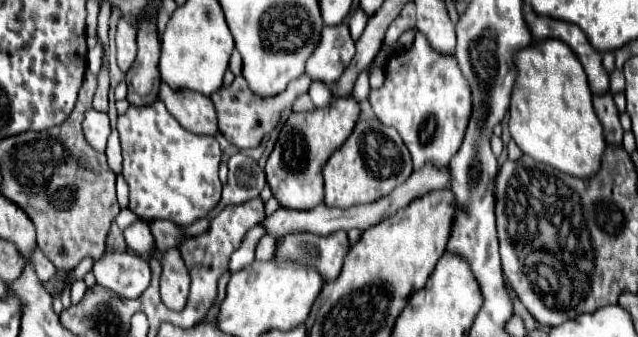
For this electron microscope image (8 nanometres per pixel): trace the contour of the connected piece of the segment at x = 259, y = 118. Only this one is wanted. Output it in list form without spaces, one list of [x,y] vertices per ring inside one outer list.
[[[243,75],[235,77],[235,81],[233,81],[227,89],[221,87],[221,89],[217,89],[217,91],[209,97],[209,99],[213,101],[213,105],[215,105],[215,111],[217,111],[219,133],[221,133],[231,145],[235,145],[235,147],[239,147],[239,149],[257,147],[257,145],[261,143],[261,139],[267,137],[267,135],[277,127],[277,123],[279,123],[279,119],[281,119],[281,113],[283,113],[285,109],[289,109],[299,95],[307,93],[309,85],[311,85],[309,77],[303,75],[303,77],[299,77],[297,81],[291,81],[289,87],[287,87],[283,93],[279,93],[279,95],[275,95],[275,97],[259,97],[259,95],[255,95],[255,93],[249,89],[249,85],[245,83],[245,77],[243,77]]]

